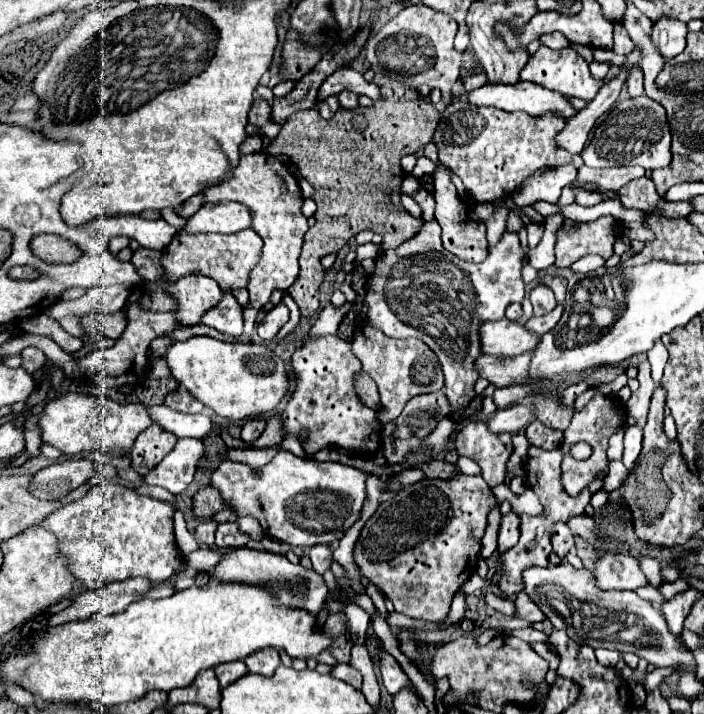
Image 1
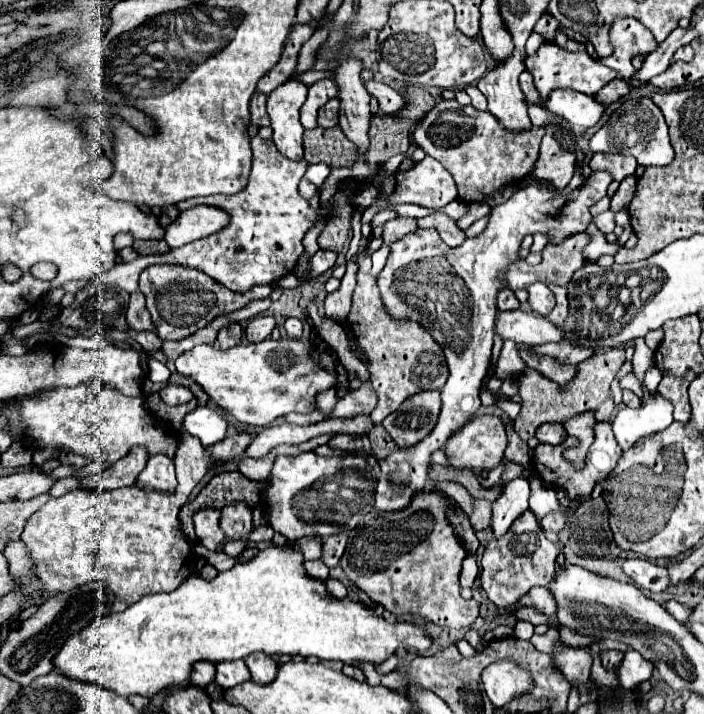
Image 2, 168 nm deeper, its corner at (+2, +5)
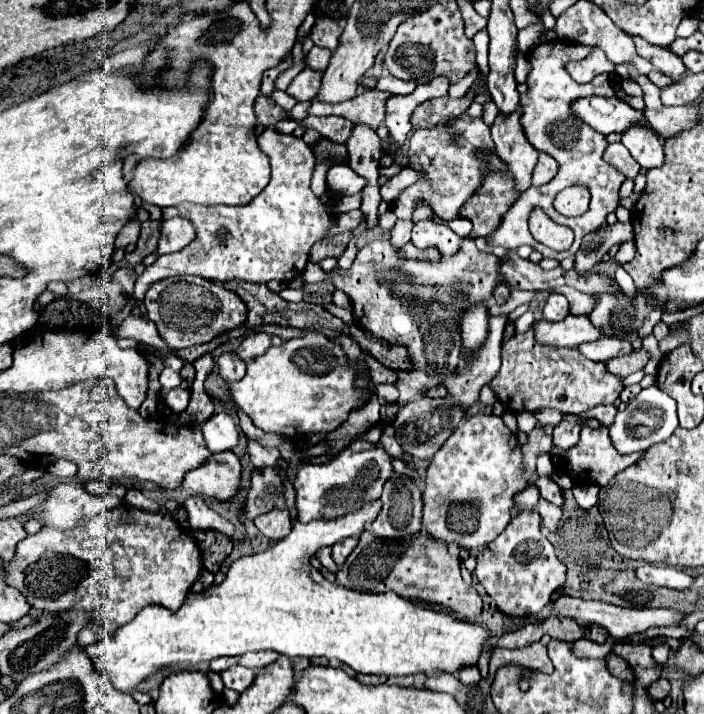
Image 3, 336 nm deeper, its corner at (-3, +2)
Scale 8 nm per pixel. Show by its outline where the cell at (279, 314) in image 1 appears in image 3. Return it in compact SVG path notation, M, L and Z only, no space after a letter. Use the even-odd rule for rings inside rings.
M255 333L255 335L247 335L239 343L239 347L235 349L235 353L239 355L239 359L251 361L251 359L263 355L269 347L271 347L271 335L267 335L267 333Z

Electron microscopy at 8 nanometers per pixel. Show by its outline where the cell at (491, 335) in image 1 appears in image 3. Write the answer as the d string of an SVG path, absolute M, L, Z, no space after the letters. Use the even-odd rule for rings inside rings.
M567 315L557 323L537 321L533 323L533 329L539 343L555 347L579 347L581 343L597 341L601 337L601 329L591 323L589 315Z

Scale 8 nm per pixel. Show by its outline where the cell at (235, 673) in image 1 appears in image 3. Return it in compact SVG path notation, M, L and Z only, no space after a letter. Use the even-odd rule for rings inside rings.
M239 665L237 667L229 667L229 669L221 671L219 675L221 675L225 687L229 687L229 689L233 689L237 693L243 693L255 679L255 671L253 669L239 667Z

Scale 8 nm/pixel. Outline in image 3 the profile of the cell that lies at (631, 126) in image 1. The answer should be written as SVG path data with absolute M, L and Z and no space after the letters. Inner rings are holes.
M633 127L623 133L623 145L629 149L633 159L643 169L653 169L663 165L663 143L653 133L653 129L641 129Z

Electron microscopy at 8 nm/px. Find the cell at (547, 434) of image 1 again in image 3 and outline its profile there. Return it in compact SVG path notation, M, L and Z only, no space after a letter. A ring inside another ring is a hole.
M561 421L555 429L553 429L553 445L559 449L571 449L577 445L579 441L579 431L581 425L579 423L569 423L569 421Z

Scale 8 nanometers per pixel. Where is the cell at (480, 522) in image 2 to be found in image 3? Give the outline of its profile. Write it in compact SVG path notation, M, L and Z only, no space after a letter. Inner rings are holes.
M473 415L459 423L443 447L435 453L427 467L425 491L423 491L423 529L431 539L447 545L457 545L467 551L481 551L487 547L507 525L515 511L513 497L527 487L523 477L523 451L517 437L505 427L501 417Z

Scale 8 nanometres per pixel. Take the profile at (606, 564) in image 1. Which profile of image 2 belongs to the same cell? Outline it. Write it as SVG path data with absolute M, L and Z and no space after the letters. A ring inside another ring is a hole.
M626 558L622 560L624 574L646 592L662 592L668 588L668 572L660 564L652 564L646 558Z

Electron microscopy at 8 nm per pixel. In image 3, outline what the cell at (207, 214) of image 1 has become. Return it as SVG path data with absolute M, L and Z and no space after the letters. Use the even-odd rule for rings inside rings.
M183 217L167 219L167 221L161 223L161 235L159 235L159 243L157 243L157 253L165 255L165 253L181 251L193 239L195 239L195 229L187 219L183 219Z

